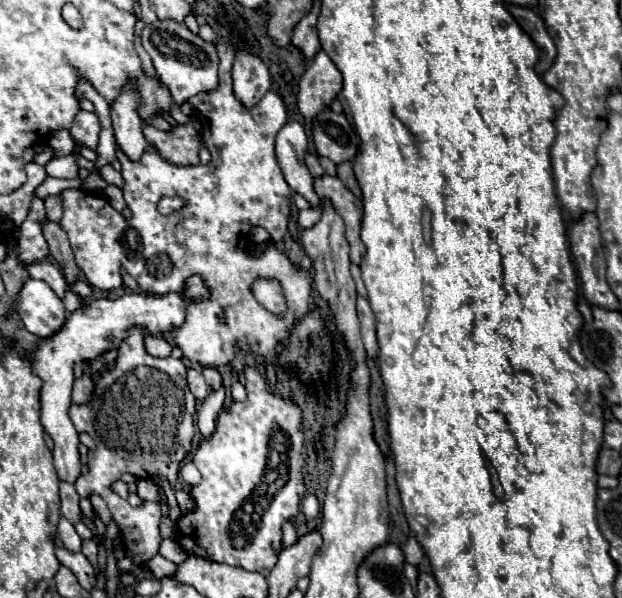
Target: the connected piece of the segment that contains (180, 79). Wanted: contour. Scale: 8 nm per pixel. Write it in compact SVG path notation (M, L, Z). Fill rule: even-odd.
M156 20L154 24L144 26L142 46L150 54L158 78L170 88L176 104L182 104L190 96L214 90L218 86L218 56L214 44L204 42L184 24L172 20Z

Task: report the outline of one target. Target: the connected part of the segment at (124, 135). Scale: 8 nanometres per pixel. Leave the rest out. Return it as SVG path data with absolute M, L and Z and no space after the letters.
M130 84L118 96L118 100L112 104L112 110L110 110L116 146L130 160L138 160L148 150L148 142L142 134L142 118L138 116L136 106L138 106L138 94L134 84Z

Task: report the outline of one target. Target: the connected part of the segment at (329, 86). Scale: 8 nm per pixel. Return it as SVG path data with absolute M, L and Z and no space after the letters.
M320 50L302 74L298 88L300 112L304 114L304 118L314 118L318 112L326 110L340 92L342 74L326 56L326 52Z

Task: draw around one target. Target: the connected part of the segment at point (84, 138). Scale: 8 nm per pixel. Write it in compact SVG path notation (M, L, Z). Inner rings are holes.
M80 110L76 114L76 120L70 128L72 140L84 148L96 148L98 144L98 134L100 134L100 120L94 112L84 112Z

